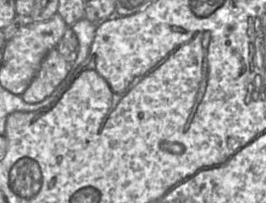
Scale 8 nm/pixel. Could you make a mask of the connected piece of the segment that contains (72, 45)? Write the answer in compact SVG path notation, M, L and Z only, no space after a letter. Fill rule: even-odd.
M68 27L58 42L44 58L40 69L20 96L24 102L33 104L51 96L59 85L73 73L73 63L77 57L78 39L71 27Z

